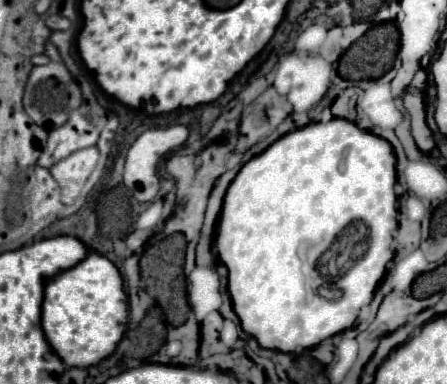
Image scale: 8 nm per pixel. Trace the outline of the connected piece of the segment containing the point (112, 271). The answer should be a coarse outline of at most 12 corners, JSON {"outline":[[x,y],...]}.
{"outline":[[90,252],[46,284],[44,334],[66,366],[126,332],[118,268]]}

